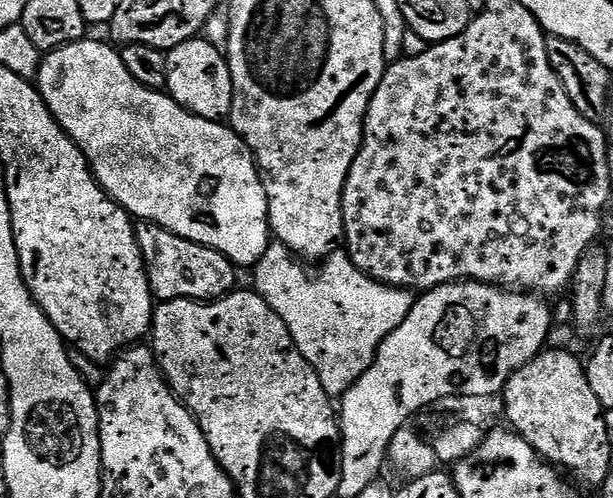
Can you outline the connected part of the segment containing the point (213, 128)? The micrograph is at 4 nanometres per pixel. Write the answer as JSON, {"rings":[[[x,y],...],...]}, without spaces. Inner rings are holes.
{"rings":[[[85,39],[64,45],[60,49],[53,49],[43,58],[38,76],[38,88],[46,107],[50,107],[50,111],[56,122],[62,127],[62,131],[66,131],[66,135],[70,135],[70,139],[74,139],[74,143],[84,152],[88,166],[96,176],[96,182],[137,222],[148,221],[182,239],[210,247],[228,258],[237,267],[256,266],[270,244],[268,200],[260,178],[260,170],[257,169],[256,160],[252,158],[252,153],[246,147],[246,143],[227,124],[202,119],[183,109],[173,97],[168,96],[167,92],[159,89],[147,89],[145,85],[138,83],[138,79],[134,79],[134,75],[130,75],[130,71],[126,71],[126,63],[122,63],[119,52],[111,44],[108,45],[103,45],[100,41]]]}

